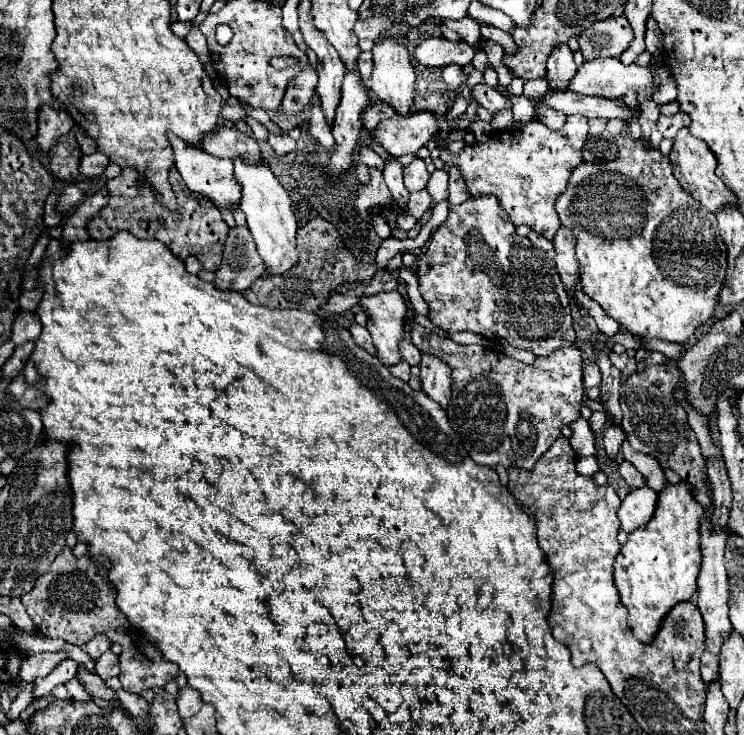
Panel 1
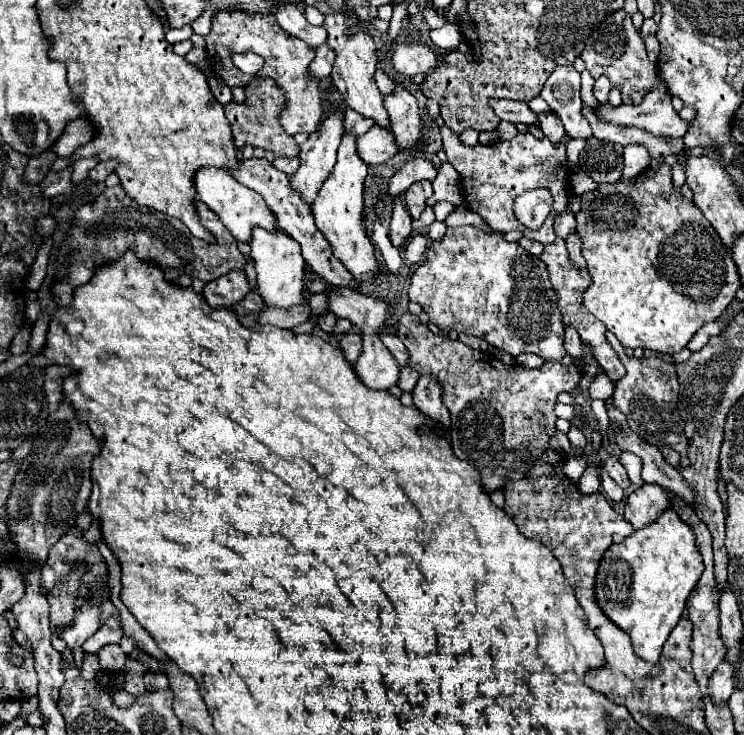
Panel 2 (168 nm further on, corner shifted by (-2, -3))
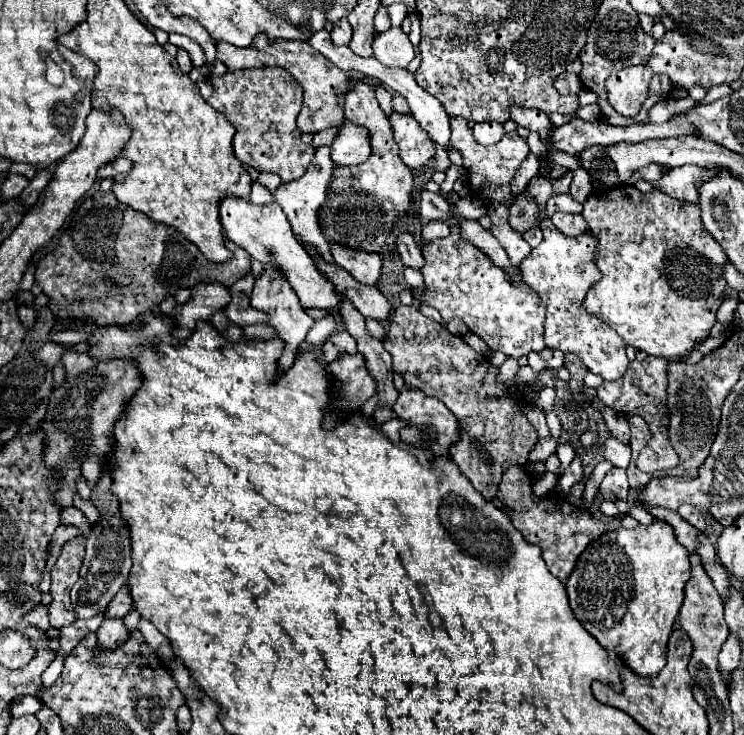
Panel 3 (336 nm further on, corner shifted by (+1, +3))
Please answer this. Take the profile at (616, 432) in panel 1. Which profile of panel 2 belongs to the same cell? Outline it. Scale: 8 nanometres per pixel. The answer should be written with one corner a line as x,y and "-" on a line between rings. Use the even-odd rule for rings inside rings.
609,456
609,458
605,460
605,464
603,464
603,470
605,470
623,490
627,490
627,488
631,486
631,482
629,482
629,478
627,478
627,472
625,472
625,468
621,466
621,462
619,462
617,456

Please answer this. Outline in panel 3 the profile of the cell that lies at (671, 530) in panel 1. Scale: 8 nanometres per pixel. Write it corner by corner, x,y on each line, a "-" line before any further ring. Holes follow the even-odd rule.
654,520
654,524
640,524
634,530
618,528
604,532
590,542
590,546
578,556
578,562
566,580
566,592
576,620
598,640
600,646
604,646
610,654
614,654
614,658
618,658
638,676
654,678
666,666
666,644
684,602
684,586
688,580
688,550
674,540
674,530
670,524

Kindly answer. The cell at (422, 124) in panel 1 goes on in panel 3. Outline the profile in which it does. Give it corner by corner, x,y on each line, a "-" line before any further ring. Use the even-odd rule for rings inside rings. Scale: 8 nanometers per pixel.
346,122
340,132
336,134
332,142
330,158
336,166
356,166
368,160
372,148
368,130
362,126
356,126
352,122

